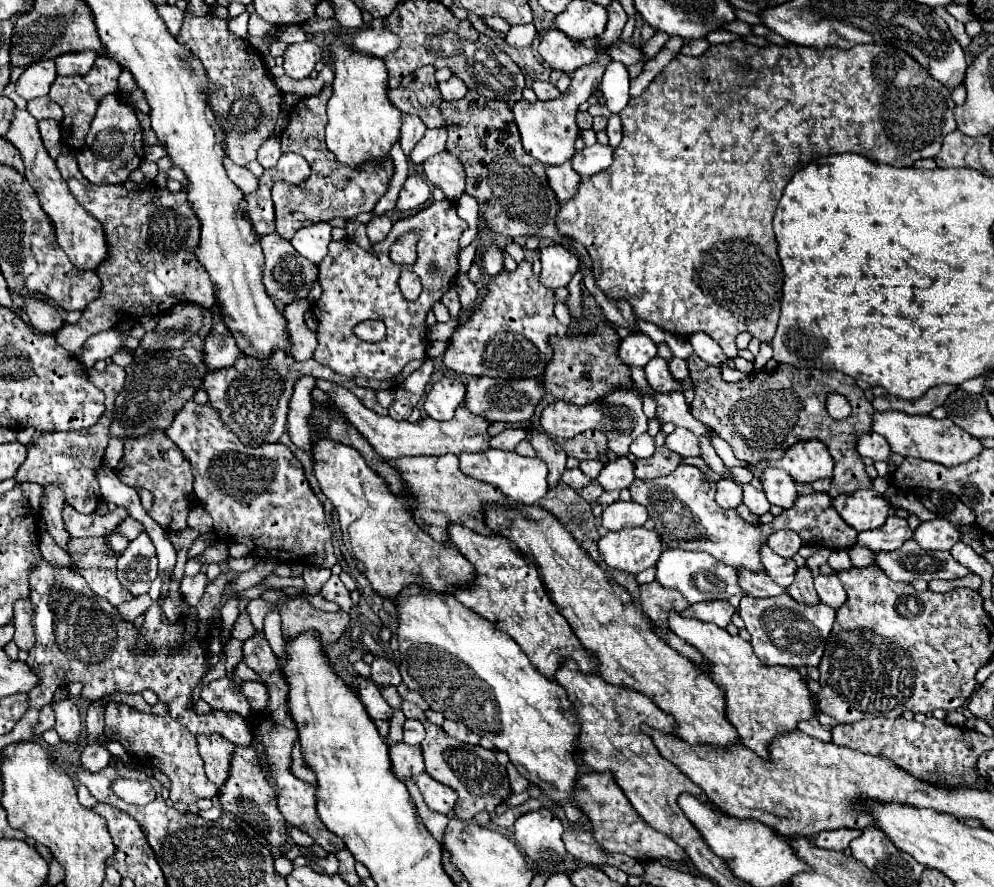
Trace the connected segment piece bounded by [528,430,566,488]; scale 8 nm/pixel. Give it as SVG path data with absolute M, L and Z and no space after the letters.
M530 430L528 440L534 446L536 454L548 464L548 488L556 488L562 472L566 470L566 454L562 452L560 444L544 432Z

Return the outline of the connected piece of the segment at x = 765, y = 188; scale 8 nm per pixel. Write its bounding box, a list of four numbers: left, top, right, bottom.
[556,44,956,358]

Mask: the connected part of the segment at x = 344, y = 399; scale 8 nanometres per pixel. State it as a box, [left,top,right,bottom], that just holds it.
[316,380,490,460]

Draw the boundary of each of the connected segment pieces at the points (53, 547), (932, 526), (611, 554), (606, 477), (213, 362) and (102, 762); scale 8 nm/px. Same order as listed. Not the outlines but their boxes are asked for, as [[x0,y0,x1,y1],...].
[[40,532,70,566],[914,518,960,550],[598,526,664,574],[598,456,636,490],[204,320,244,370],[82,744,110,772]]

